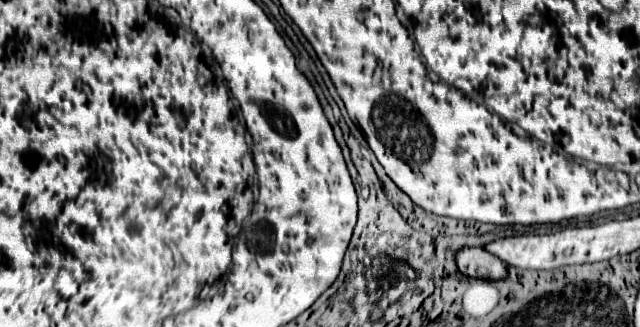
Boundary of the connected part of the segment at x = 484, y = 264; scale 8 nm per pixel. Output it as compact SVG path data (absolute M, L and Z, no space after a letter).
M462 248L456 254L456 264L462 274L482 280L504 280L510 270L504 260L488 254L484 248Z

